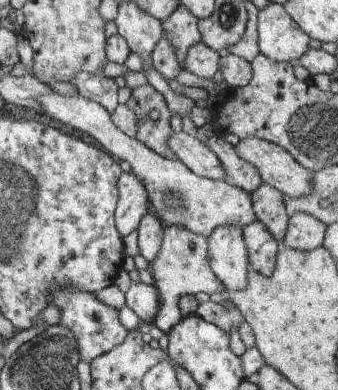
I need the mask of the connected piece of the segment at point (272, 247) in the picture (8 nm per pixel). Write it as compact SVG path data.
M256 219L243 228L243 235L250 267L270 277L275 268L276 254L282 245L279 245L274 235L270 235L270 231Z

